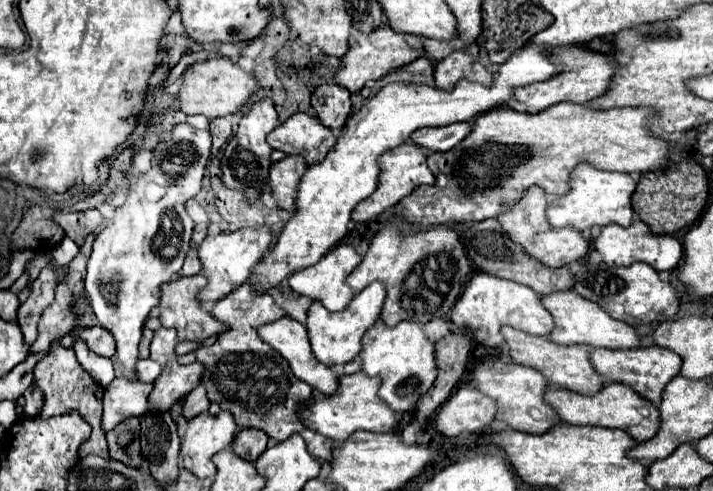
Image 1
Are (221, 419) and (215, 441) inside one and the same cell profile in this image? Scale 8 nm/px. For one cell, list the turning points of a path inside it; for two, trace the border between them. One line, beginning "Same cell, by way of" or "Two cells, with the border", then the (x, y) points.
Same cell, by way of (217, 442)

